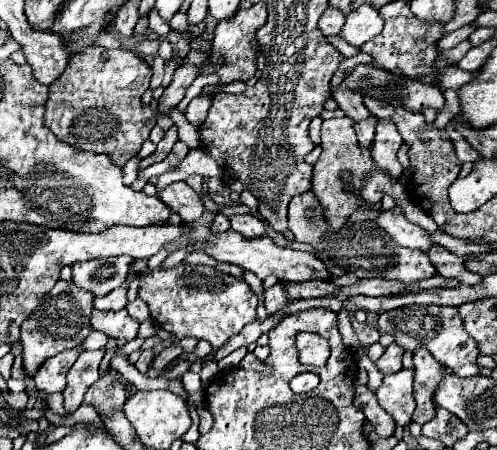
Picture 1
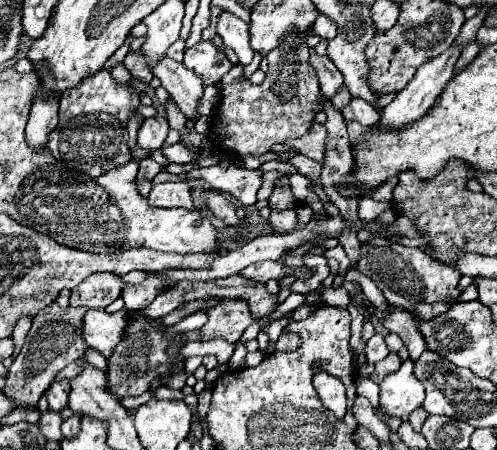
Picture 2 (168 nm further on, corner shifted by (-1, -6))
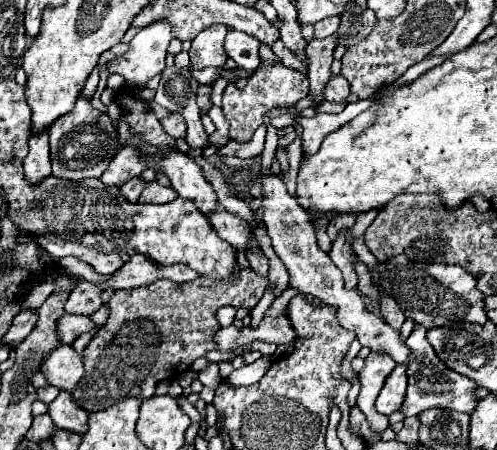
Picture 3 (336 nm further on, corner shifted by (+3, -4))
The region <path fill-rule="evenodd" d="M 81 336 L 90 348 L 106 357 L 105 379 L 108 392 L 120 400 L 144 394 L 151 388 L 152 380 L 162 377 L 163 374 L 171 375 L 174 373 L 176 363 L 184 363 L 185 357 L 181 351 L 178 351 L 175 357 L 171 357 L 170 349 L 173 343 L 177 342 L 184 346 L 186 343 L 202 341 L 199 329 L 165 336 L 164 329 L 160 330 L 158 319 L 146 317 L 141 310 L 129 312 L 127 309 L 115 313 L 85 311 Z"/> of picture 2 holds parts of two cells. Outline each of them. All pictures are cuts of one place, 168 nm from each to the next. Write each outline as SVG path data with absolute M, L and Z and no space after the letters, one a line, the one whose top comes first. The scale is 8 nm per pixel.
M127 309L115 313L87 310L83 317L82 339L90 348L101 352L107 359L120 342L128 321Z
M141 310L129 312L129 321L125 325L123 336L121 336L120 342L113 349L110 357L107 358L105 379L108 392L120 400L144 394L151 388L152 380L162 377L163 374L171 375L174 373L176 363L184 363L185 357L181 351L178 351L175 357L171 357L170 349L173 343L177 342L184 346L186 343L198 341L202 341L202 334L199 329L165 336L164 329L160 330L158 319L153 320L151 317L146 317Z

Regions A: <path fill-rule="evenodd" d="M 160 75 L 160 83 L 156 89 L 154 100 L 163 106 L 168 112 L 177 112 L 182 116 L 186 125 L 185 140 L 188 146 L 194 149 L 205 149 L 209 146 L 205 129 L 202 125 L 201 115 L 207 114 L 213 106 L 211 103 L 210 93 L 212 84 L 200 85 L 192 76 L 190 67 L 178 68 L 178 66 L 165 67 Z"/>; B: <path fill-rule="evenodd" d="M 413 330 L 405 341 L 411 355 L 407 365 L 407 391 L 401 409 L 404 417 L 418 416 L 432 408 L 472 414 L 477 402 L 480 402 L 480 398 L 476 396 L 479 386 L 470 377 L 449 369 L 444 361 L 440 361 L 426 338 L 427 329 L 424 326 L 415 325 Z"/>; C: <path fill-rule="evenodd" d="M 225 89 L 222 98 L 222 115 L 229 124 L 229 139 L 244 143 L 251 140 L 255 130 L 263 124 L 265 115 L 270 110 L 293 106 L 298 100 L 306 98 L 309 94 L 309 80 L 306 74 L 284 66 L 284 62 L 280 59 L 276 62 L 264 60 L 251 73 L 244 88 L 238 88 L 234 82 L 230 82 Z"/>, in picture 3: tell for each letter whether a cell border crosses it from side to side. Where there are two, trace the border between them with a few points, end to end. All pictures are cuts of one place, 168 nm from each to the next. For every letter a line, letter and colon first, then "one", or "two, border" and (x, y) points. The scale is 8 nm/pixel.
A: two, border (200, 85), (196, 91), (195, 101), (201, 114)
B: one
C: one

